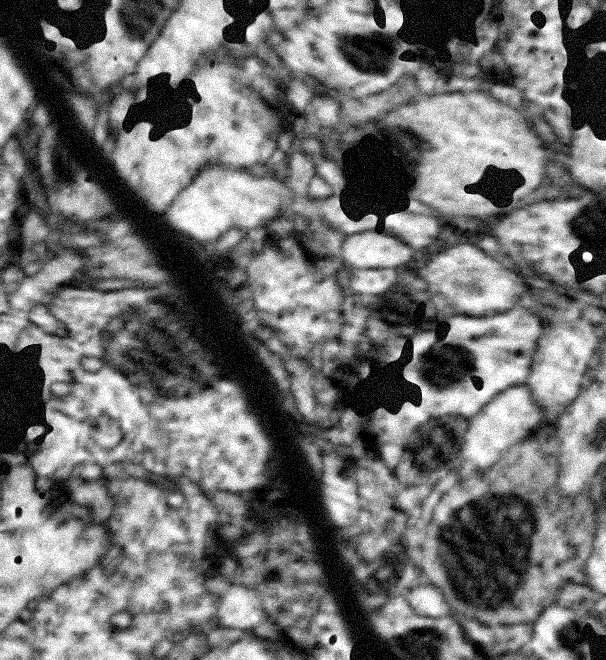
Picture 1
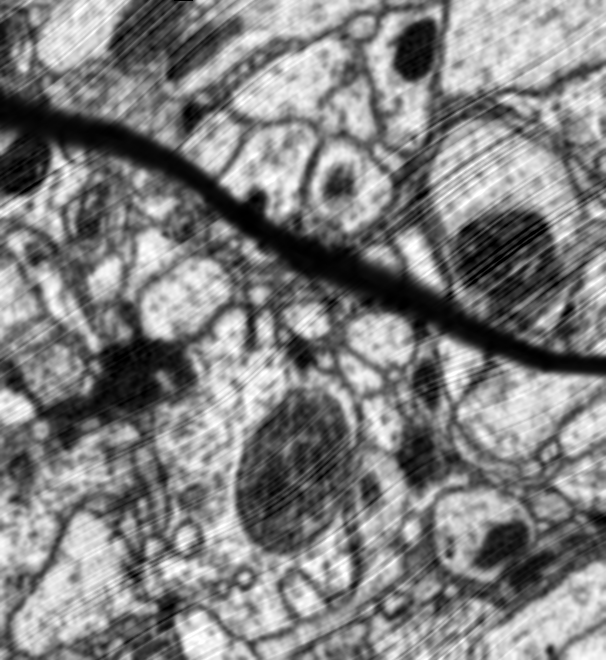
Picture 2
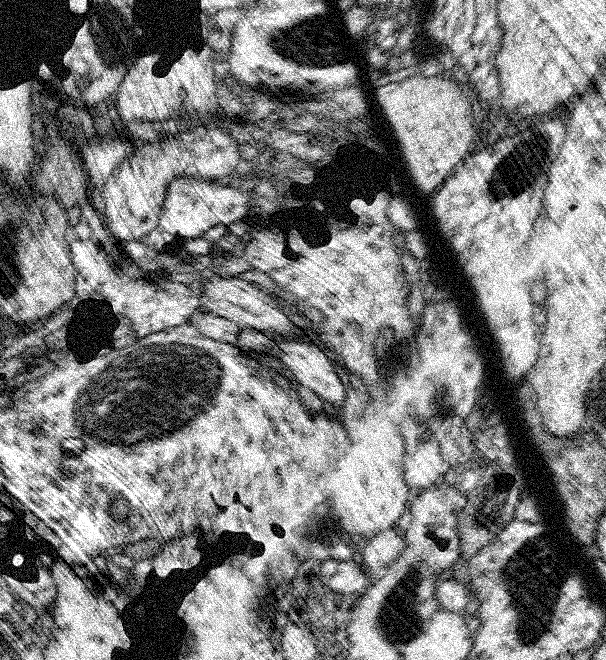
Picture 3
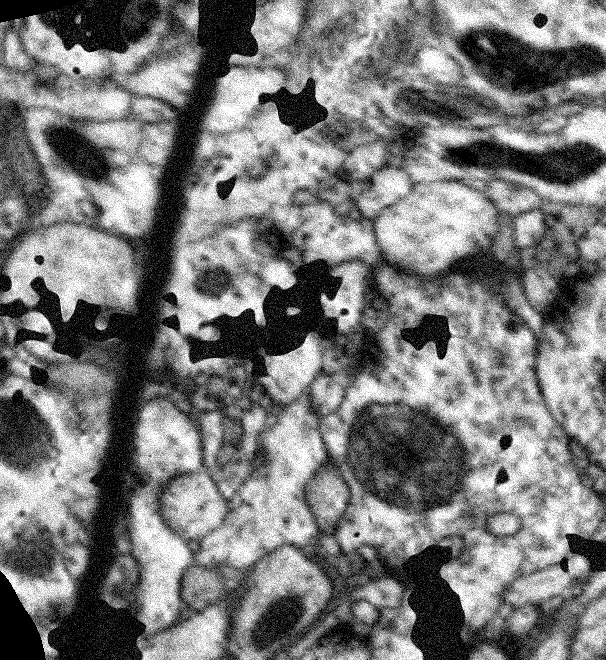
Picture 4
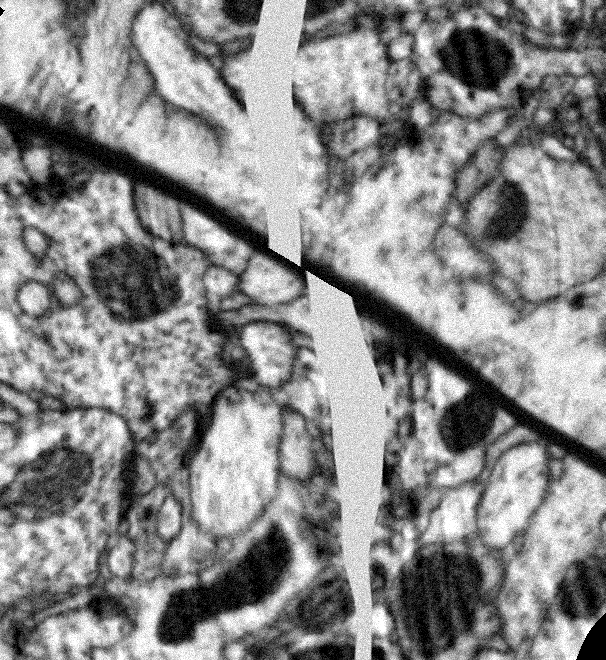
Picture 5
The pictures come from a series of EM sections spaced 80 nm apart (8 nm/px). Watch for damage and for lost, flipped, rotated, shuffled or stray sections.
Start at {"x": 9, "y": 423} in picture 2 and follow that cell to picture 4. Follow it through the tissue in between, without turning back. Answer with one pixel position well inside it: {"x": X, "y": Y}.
{"x": 597, "y": 241}

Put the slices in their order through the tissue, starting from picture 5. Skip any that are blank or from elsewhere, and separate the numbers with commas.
5, 4, 3, 1, 2

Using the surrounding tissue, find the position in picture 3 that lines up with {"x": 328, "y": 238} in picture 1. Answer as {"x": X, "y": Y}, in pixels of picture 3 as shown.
{"x": 360, "y": 208}

